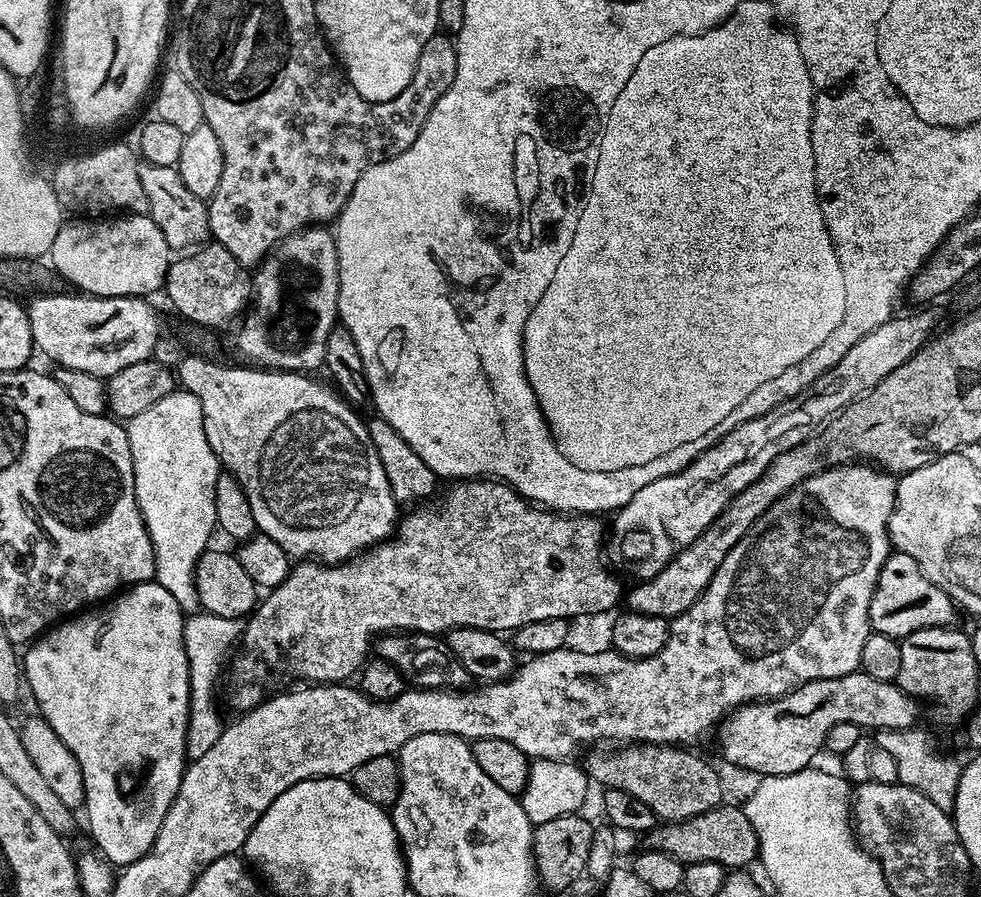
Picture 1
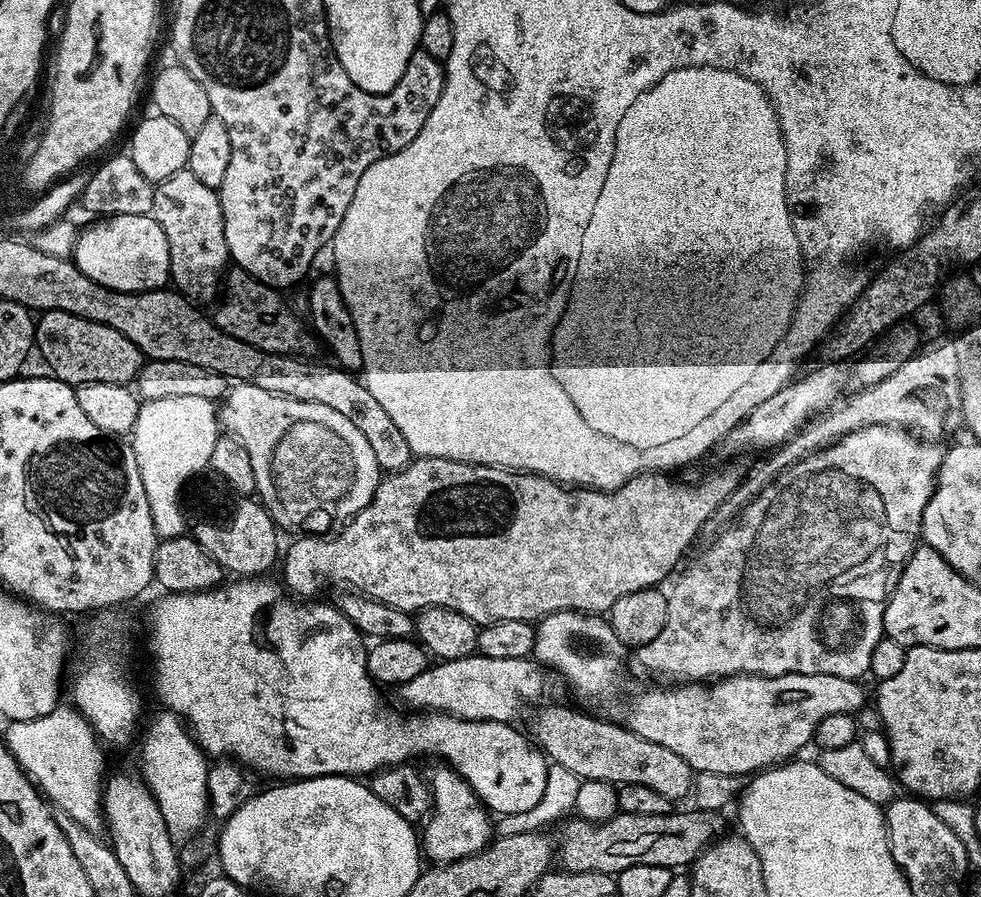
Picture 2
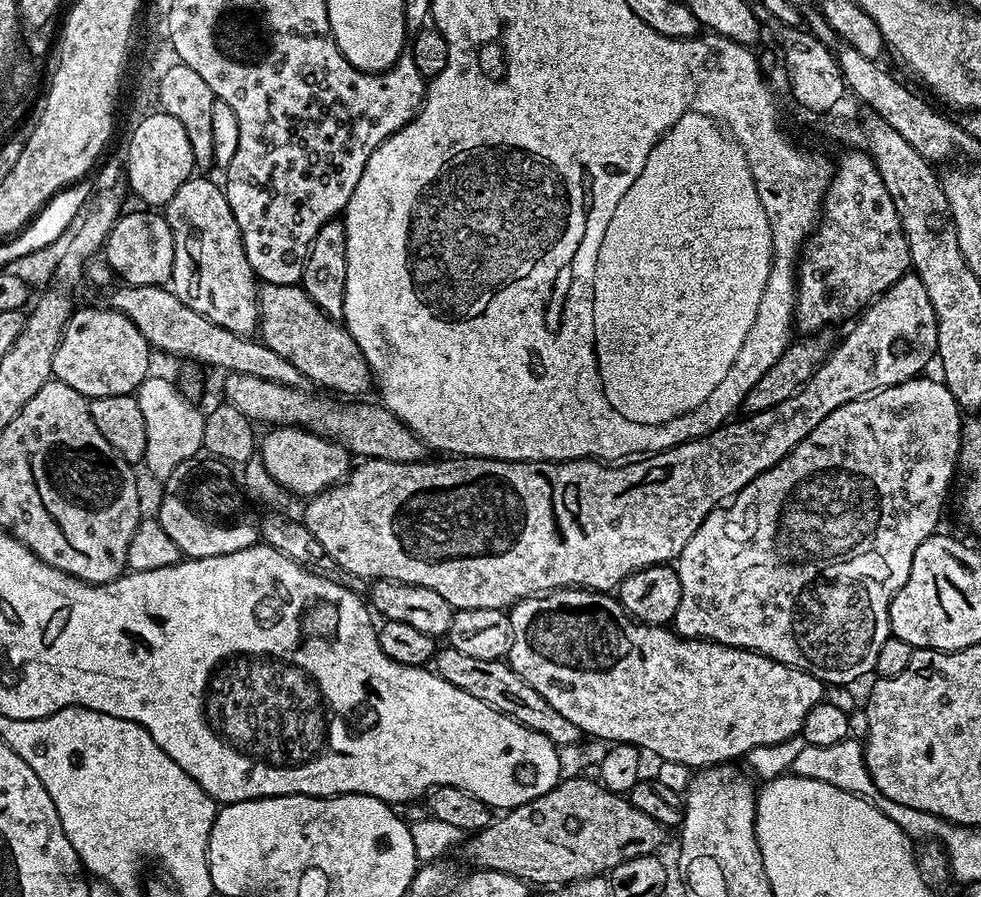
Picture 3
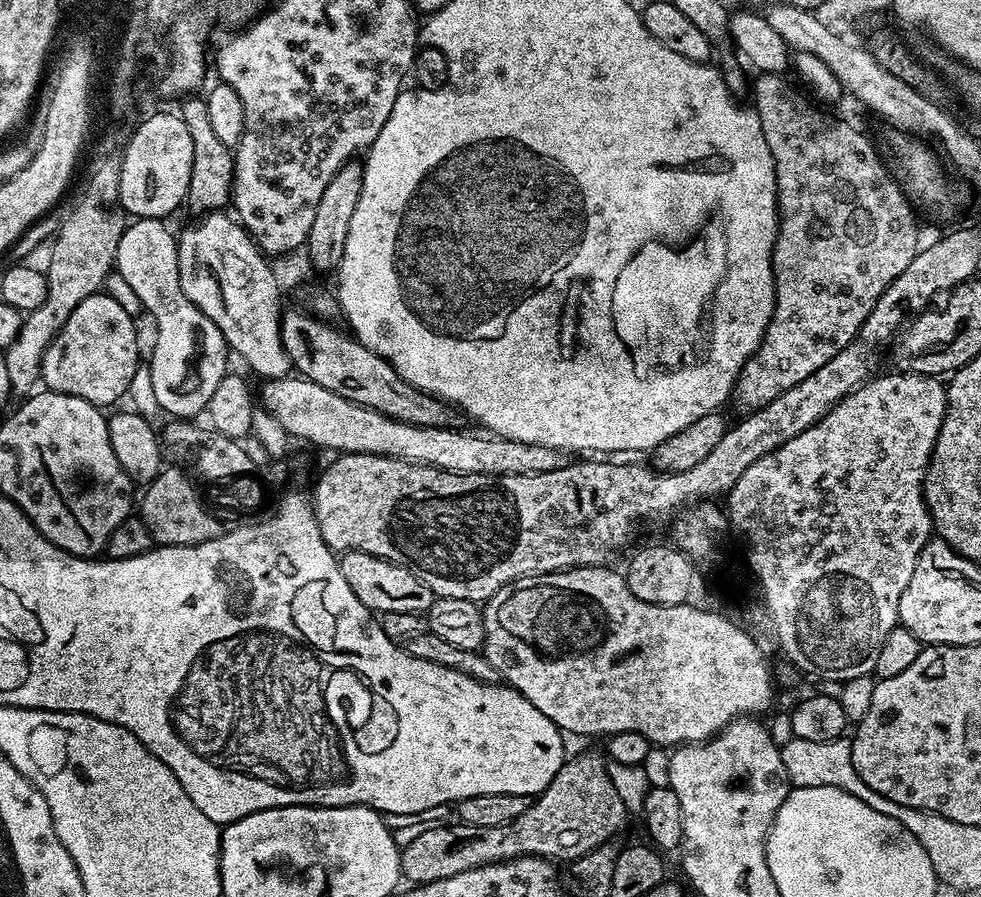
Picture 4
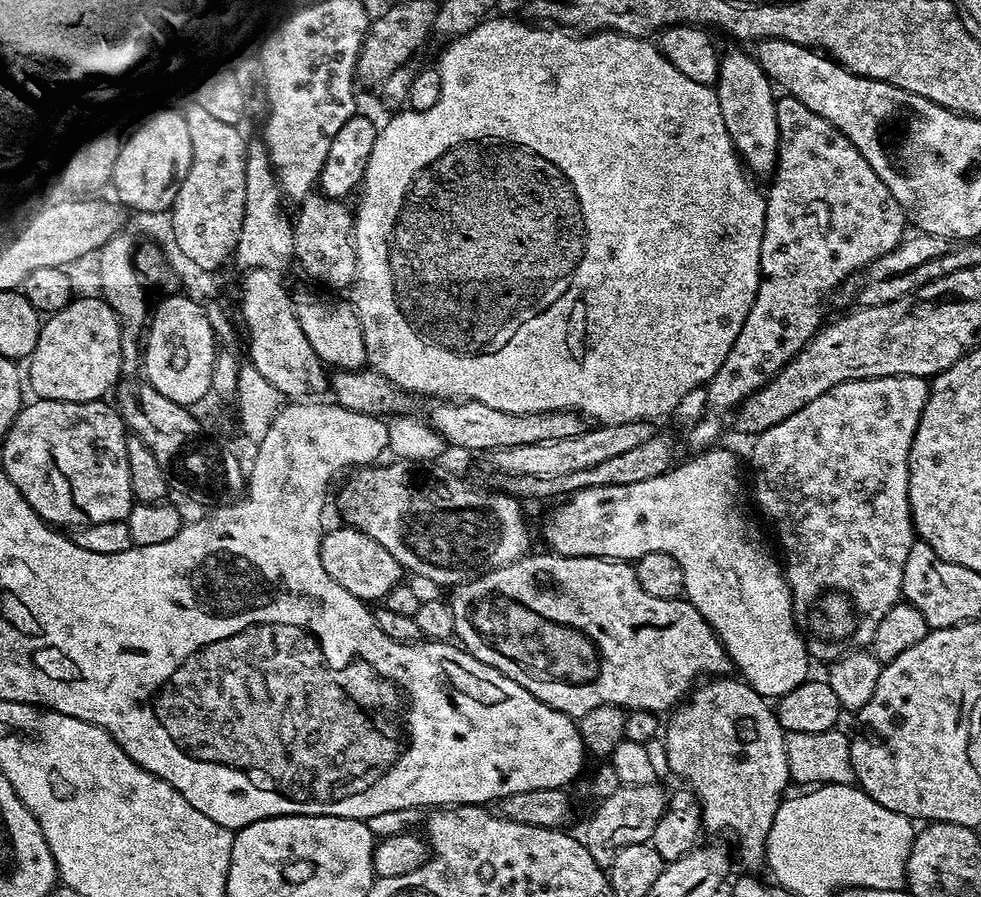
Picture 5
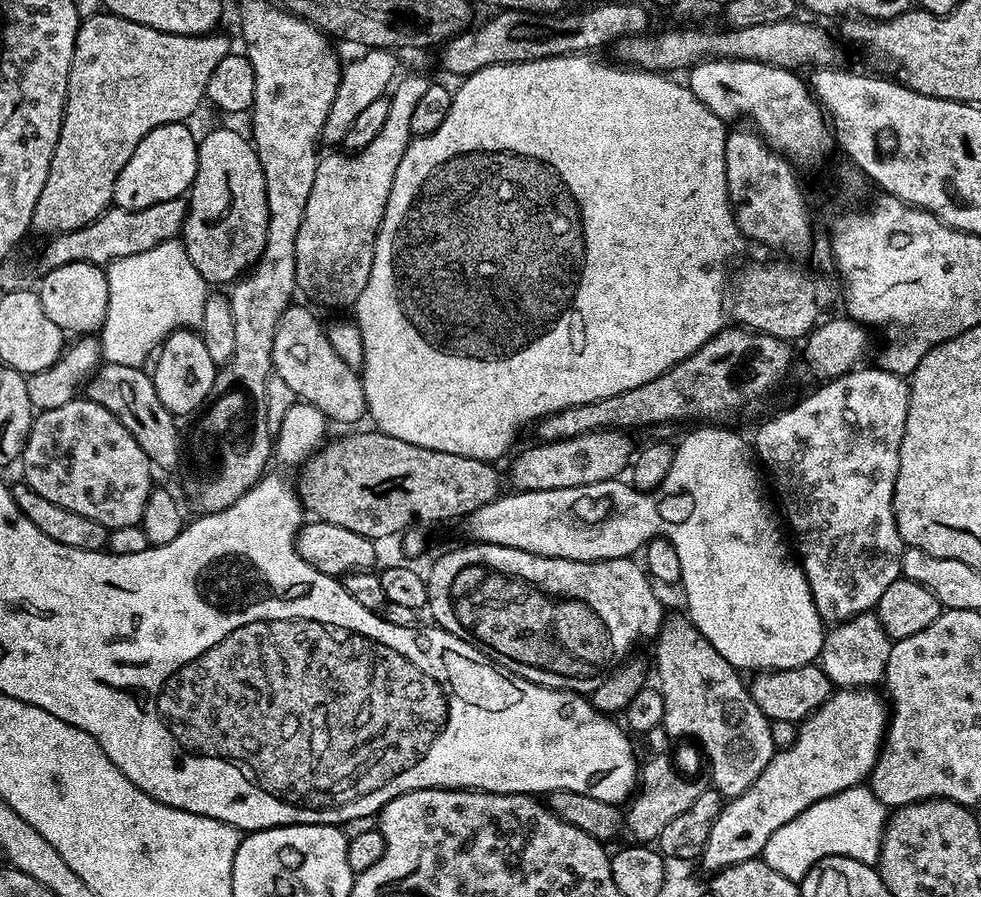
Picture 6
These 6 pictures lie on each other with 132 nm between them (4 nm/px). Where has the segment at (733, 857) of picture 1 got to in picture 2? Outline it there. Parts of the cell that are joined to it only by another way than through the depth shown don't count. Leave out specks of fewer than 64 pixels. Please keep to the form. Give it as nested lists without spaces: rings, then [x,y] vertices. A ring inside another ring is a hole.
[[[673,810],[666,814],[620,812],[605,824],[593,824],[590,820],[579,818],[565,819],[559,825],[559,867],[565,872],[598,870],[613,874],[626,870],[626,866],[639,864],[666,866],[673,870],[687,869],[725,831],[724,816],[719,811],[693,811]]]

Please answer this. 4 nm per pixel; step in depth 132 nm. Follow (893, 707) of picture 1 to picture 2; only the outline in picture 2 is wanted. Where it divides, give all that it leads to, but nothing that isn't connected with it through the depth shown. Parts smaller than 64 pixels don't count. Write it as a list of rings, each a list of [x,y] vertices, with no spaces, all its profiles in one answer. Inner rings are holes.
[[[555,612],[539,621],[535,630],[536,641],[532,647],[535,659],[545,669],[553,673],[556,671],[572,687],[581,705],[589,704],[584,706],[599,710],[607,719],[623,724],[650,742],[658,742],[658,746],[666,746],[666,750],[674,750],[674,754],[685,760],[696,774],[709,772],[748,776],[791,761],[797,754],[803,753],[800,751],[807,744],[813,743],[818,722],[822,722],[822,718],[830,718],[830,714],[855,714],[866,704],[864,688],[859,679],[838,678],[834,674],[726,676],[711,682],[680,682],[675,686],[652,688],[627,704],[620,700],[620,691],[624,688],[624,668],[626,672],[626,646],[618,634],[614,634],[611,624],[603,615]]]

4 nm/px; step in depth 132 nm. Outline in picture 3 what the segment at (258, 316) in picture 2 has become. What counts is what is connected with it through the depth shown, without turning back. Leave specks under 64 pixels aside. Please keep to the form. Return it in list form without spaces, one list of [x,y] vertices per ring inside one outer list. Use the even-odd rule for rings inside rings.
[[[300,284],[259,285],[256,301],[260,318],[258,336],[274,354],[292,363],[305,381],[321,384],[321,389],[344,398],[360,398],[374,384],[374,377],[358,342],[338,320],[331,320],[306,294]],[[329,388],[329,389],[328,389]],[[341,392],[341,393],[340,393]]]

